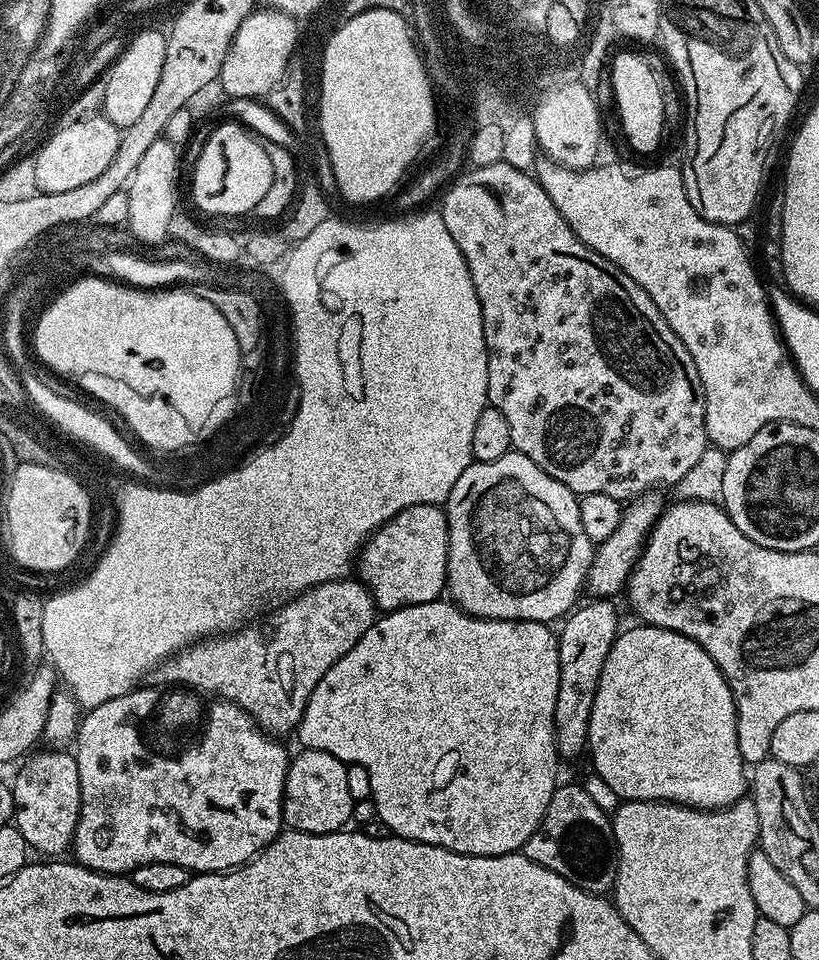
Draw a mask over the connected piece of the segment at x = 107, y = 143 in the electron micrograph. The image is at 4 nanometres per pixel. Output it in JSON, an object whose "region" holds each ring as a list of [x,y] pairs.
{"region":[[[104,115],[86,117],[64,126],[40,148],[36,168],[37,186],[41,192],[62,192],[74,190],[74,186],[86,186],[86,182],[94,182],[94,178],[114,162],[114,154],[118,154],[121,129],[115,128]]]}

